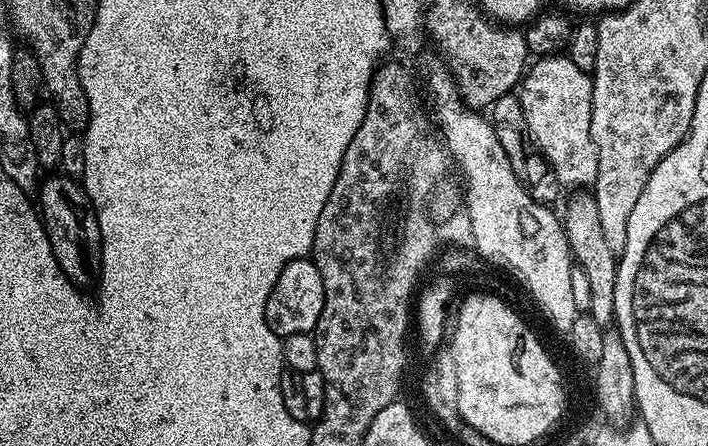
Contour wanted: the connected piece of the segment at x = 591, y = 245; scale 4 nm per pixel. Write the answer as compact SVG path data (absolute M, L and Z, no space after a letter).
M576 190L571 193L568 205L562 211L564 233L568 239L568 249L572 252L572 259L586 272L590 281L591 297L587 315L598 322L598 326L607 329L613 323L614 286L618 282L618 253L610 250L605 235L602 234L602 221L598 218L598 202L595 195L588 190Z

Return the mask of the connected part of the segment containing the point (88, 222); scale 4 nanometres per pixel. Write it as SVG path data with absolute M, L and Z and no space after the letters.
M52 174L39 185L38 211L44 222L44 233L54 250L58 266L73 284L84 286L88 279L97 275L100 266L100 227L92 201L84 193L83 187L73 177Z

